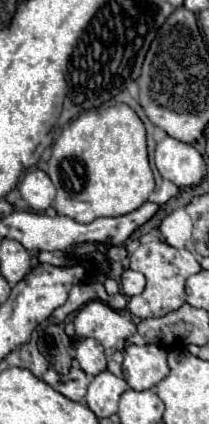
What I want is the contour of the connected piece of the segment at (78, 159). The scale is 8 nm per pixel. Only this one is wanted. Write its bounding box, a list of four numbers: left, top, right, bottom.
[48,104,154,222]

